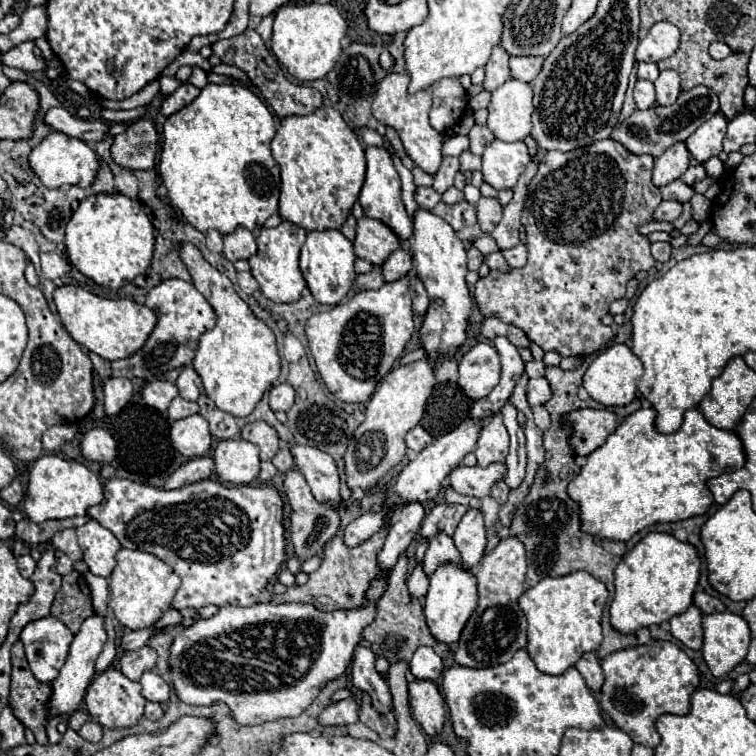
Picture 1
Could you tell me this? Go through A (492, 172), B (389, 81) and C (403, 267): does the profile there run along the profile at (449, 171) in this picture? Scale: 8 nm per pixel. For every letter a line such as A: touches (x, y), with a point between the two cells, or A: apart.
A: apart
B: touches (439, 165)
C: apart

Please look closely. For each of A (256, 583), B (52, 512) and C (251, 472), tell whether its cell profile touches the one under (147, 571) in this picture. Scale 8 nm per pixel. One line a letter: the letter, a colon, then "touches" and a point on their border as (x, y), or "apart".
A: touches (164, 563)
B: apart
C: apart

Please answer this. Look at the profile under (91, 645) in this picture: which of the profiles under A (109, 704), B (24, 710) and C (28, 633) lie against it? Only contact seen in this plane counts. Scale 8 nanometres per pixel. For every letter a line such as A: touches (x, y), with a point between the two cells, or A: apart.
A: touches (86, 690)
B: touches (48, 699)
C: touches (64, 660)

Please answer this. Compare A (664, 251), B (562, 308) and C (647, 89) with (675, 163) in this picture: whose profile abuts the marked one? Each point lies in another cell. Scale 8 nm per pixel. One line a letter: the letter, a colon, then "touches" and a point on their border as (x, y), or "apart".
A: apart
B: touches (651, 176)
C: apart

